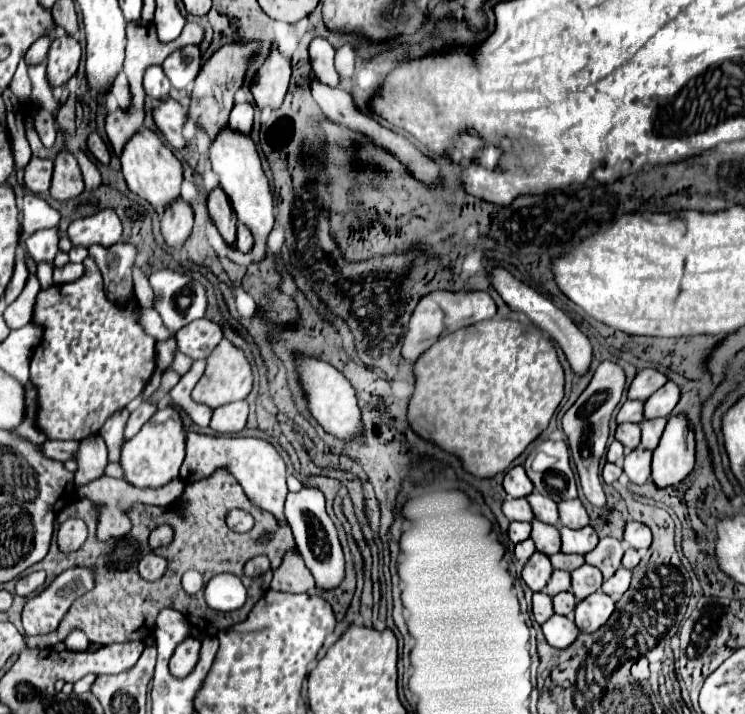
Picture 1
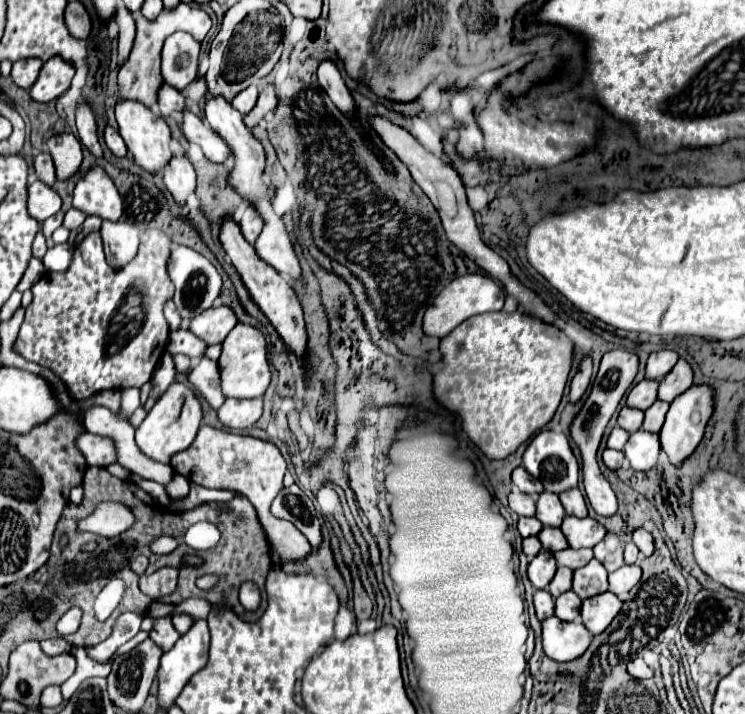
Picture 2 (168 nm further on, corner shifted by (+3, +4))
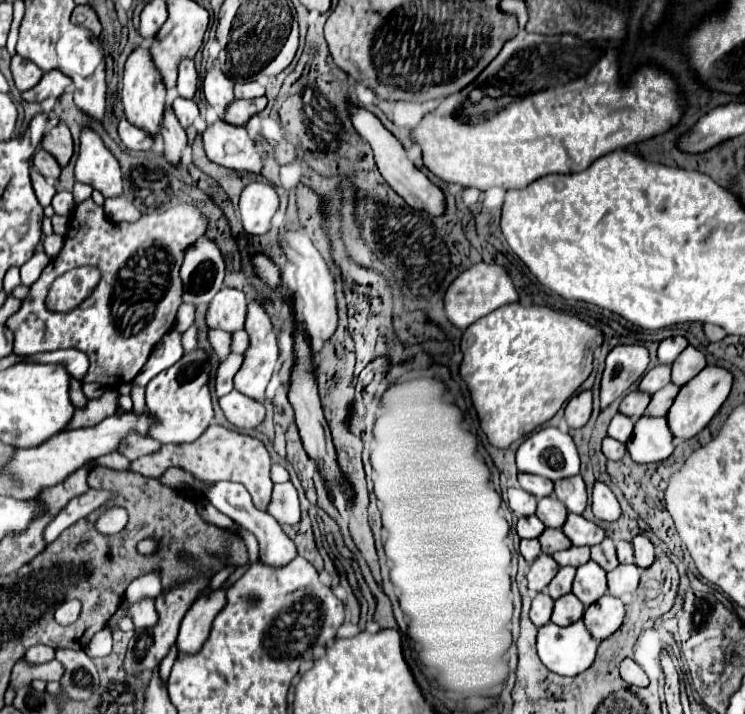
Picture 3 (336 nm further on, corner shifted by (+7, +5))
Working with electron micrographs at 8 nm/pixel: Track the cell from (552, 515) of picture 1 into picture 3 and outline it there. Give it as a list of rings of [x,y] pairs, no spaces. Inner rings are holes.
[[[553,494],[539,498],[535,514],[547,528],[561,528],[567,520],[567,508]]]

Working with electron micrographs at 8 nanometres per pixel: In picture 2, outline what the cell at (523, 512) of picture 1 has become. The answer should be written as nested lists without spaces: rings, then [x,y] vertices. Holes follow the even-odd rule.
[[[509,493],[509,507],[511,511],[515,511],[517,515],[525,515],[525,517],[533,517],[535,515],[535,495],[527,495],[527,493]]]

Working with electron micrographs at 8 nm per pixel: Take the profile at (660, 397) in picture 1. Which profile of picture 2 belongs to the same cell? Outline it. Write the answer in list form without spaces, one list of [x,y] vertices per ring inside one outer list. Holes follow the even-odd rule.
[[[679,359],[677,365],[661,381],[661,385],[659,385],[659,399],[671,403],[675,397],[679,397],[691,385],[693,385],[693,367],[685,359]]]

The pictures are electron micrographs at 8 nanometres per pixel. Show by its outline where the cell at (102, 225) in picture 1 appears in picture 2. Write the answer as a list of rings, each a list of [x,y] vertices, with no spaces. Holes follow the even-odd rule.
[[[91,167],[73,189],[73,207],[87,215],[99,215],[103,219],[119,219],[123,215],[123,199],[101,167]]]

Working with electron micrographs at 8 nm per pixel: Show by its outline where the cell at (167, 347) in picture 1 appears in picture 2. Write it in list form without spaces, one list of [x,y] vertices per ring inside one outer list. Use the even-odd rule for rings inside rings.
[[[179,329],[179,331],[171,331],[169,333],[167,351],[171,351],[173,355],[185,353],[191,359],[203,359],[205,351],[207,351],[207,343],[203,339],[199,339],[197,335],[193,335],[191,331]]]

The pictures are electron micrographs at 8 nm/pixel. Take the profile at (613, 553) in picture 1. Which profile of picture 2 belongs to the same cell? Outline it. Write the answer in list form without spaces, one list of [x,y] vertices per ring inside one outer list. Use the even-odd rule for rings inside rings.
[[[607,533],[605,539],[593,547],[593,551],[595,559],[601,561],[609,573],[613,573],[623,565],[623,543],[613,533]]]

